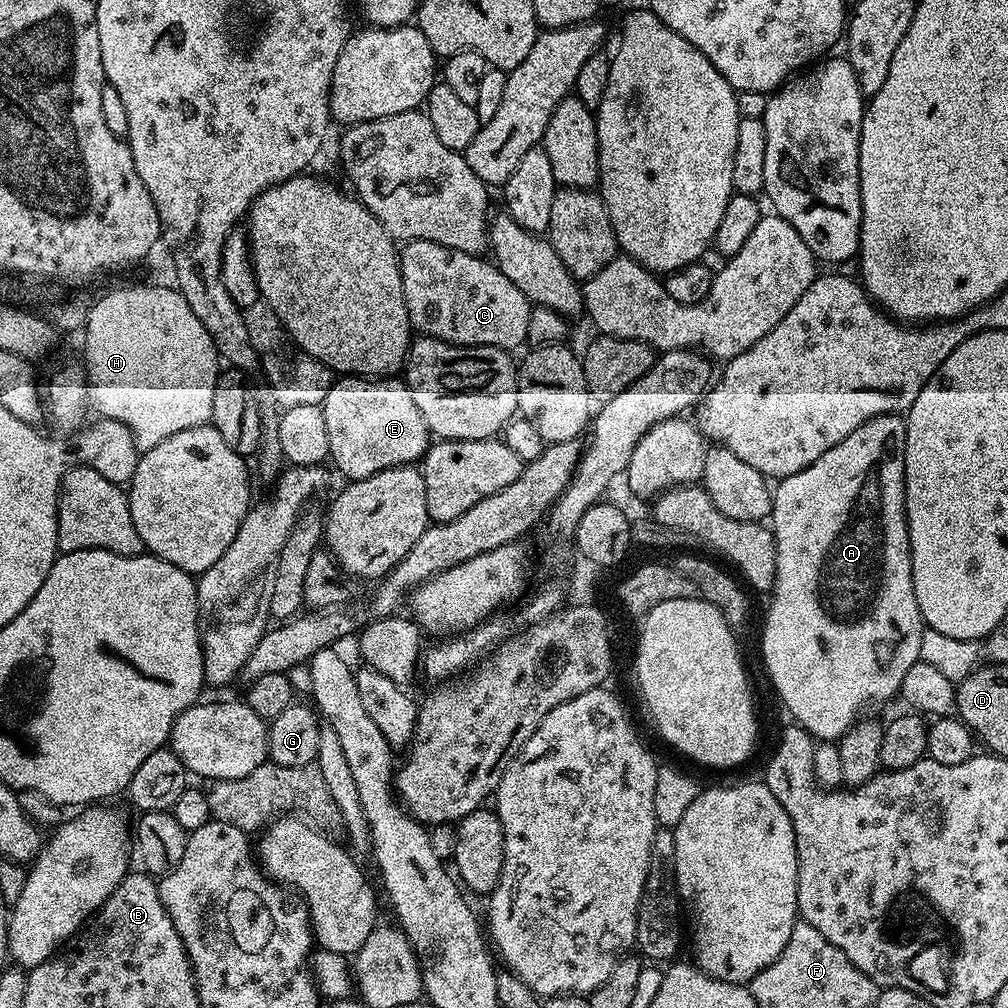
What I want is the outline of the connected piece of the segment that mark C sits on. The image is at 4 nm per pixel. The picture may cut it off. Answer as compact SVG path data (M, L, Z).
M409 240L399 249L398 255L400 257L400 273L402 274L404 297L408 307L408 323L412 325L413 329L420 336L433 336L451 344L489 344L495 348L503 348L505 350L513 350L512 348L518 347L520 343L523 345L527 341L533 305L528 303L526 294L522 294L522 290L518 290L518 286L514 286L514 282L510 282L510 278L506 278L506 274L502 274L495 263L489 262L487 259L484 261L484 258L480 256L471 256L453 248L435 244L429 240Z

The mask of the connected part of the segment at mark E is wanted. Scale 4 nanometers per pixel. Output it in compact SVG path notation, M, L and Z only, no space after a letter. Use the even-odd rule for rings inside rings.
M351 374L345 375L343 378L337 379L332 383L330 390L326 394L322 407L324 409L324 413L326 414L326 430L330 437L330 450L328 451L328 455L331 463L336 463L337 470L340 471L342 475L348 476L344 478L347 478L349 481L365 480L374 474L378 474L382 470L386 470L387 468L397 468L403 464L415 465L430 447L430 433L428 427L426 426L426 422L422 418L422 414L418 411L418 406L414 402L414 394L410 394L408 385L401 382L399 379L361 378Z

